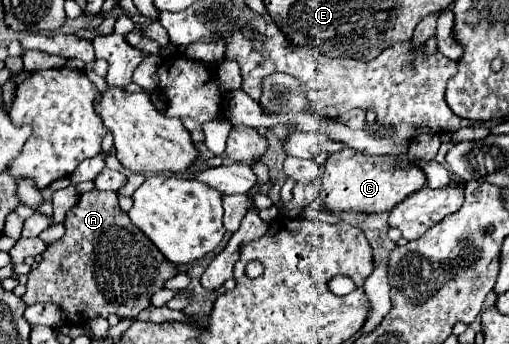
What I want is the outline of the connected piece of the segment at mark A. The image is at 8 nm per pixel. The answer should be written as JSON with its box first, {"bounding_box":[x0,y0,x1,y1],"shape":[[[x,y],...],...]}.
{"bounding_box":[21,189,179,325],"shape":[[[93,189],[79,195],[77,205],[65,217],[65,229],[65,235],[43,251],[43,261],[31,269],[27,293],[21,299],[27,307],[35,303],[55,303],[67,321],[71,321],[71,325],[85,325],[91,319],[109,315],[135,317],[151,305],[151,295],[163,289],[165,281],[179,273],[179,267],[165,259],[161,251],[151,243],[151,239],[131,223],[125,211],[121,211],[117,193],[113,191]]]}

